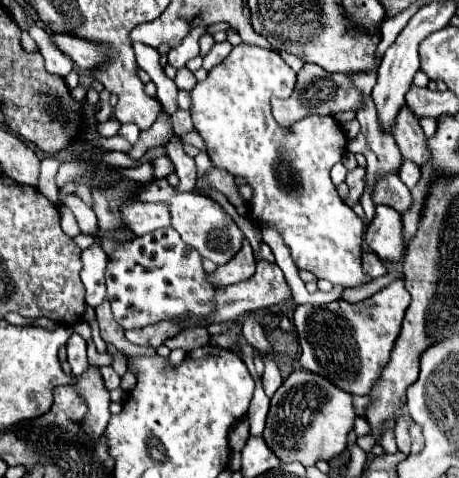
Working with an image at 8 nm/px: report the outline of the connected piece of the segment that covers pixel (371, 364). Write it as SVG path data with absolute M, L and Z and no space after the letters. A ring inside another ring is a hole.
M401 280L391 282L371 298L349 304L343 300L323 306L297 306L293 324L299 332L301 366L333 382L349 394L369 394L389 362L389 354L401 332L401 322L409 306L409 292Z

